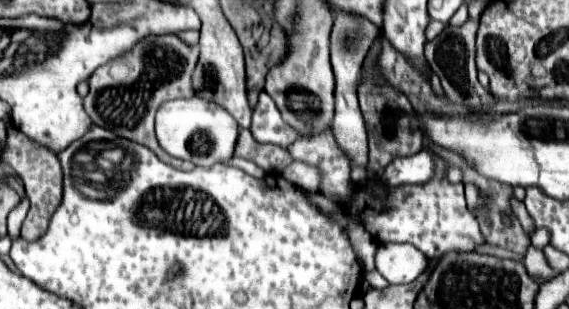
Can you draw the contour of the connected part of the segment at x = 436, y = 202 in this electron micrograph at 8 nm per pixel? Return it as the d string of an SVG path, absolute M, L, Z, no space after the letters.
M436 157L436 175L426 185L402 185L390 189L390 195L380 201L370 197L366 191L356 191L354 199L348 203L350 215L360 219L360 223L374 235L378 243L412 243L428 259L438 259L452 249L478 249L484 245L484 235L476 217L466 209L464 185L450 185L446 181L446 165Z

